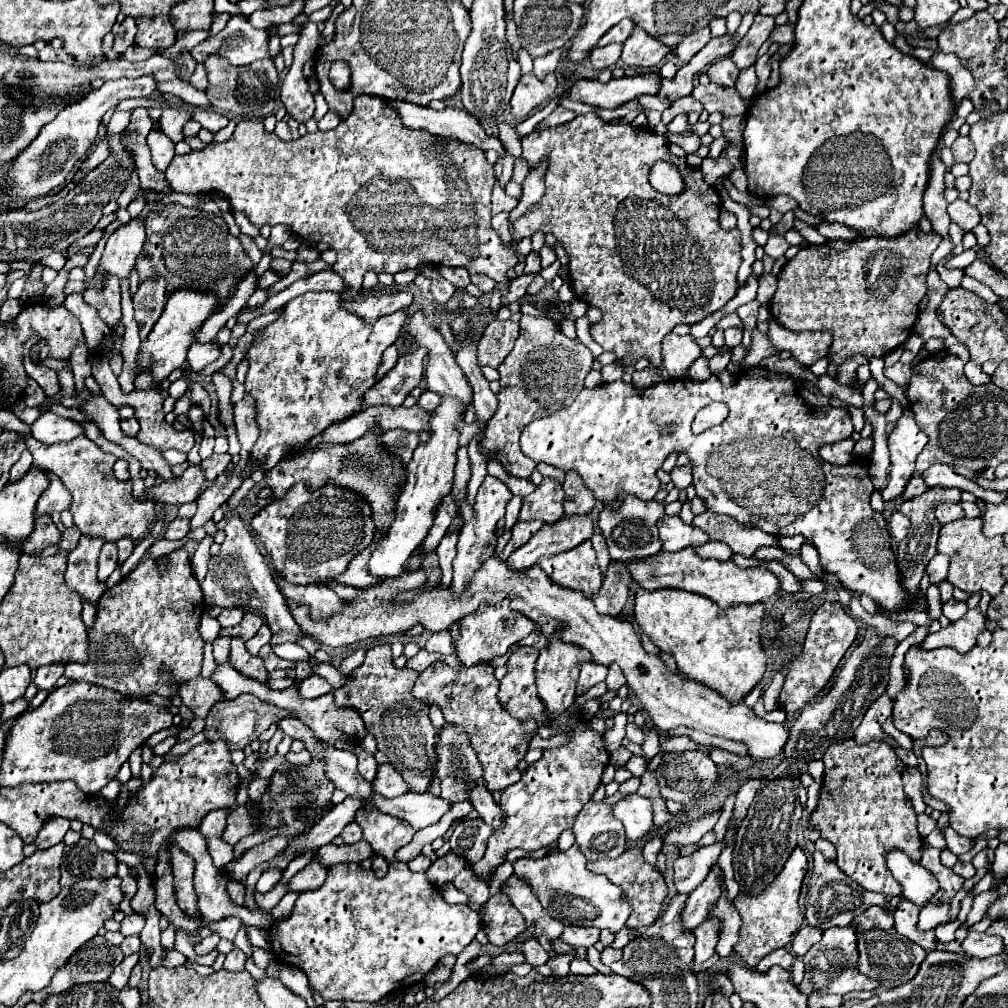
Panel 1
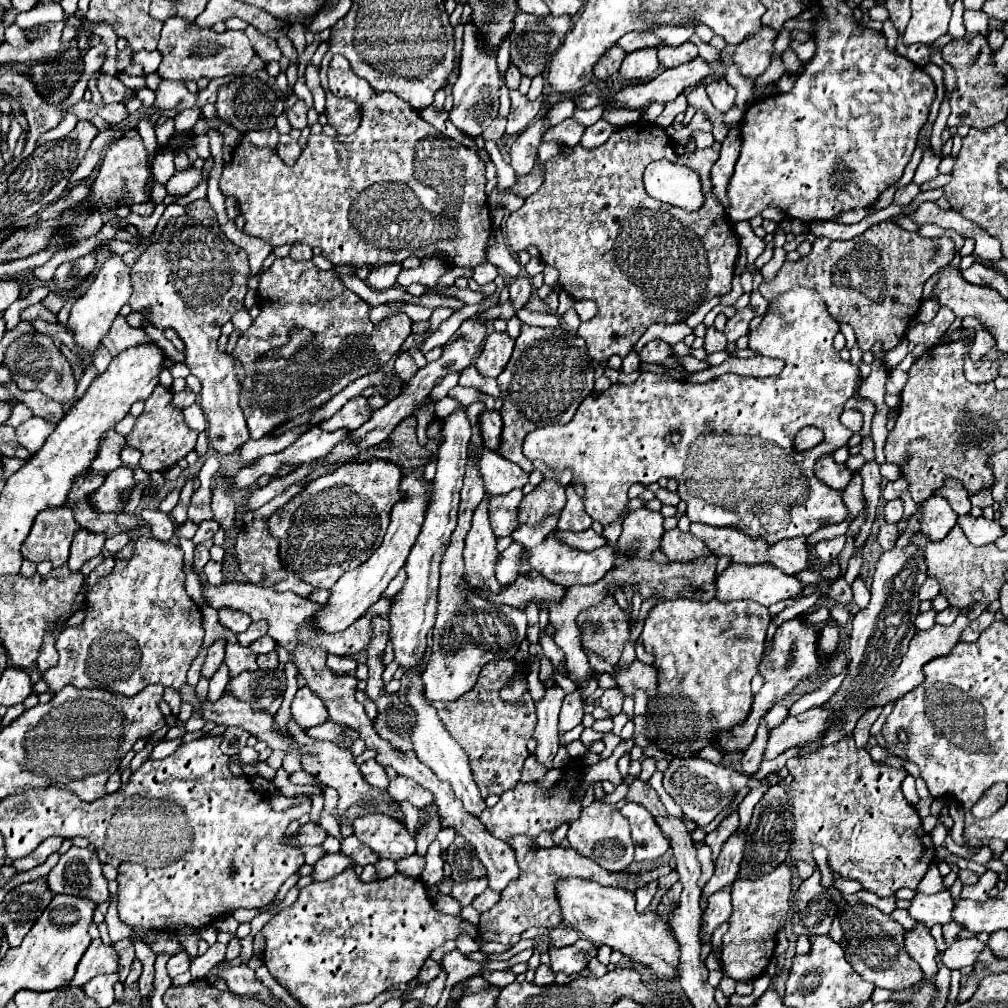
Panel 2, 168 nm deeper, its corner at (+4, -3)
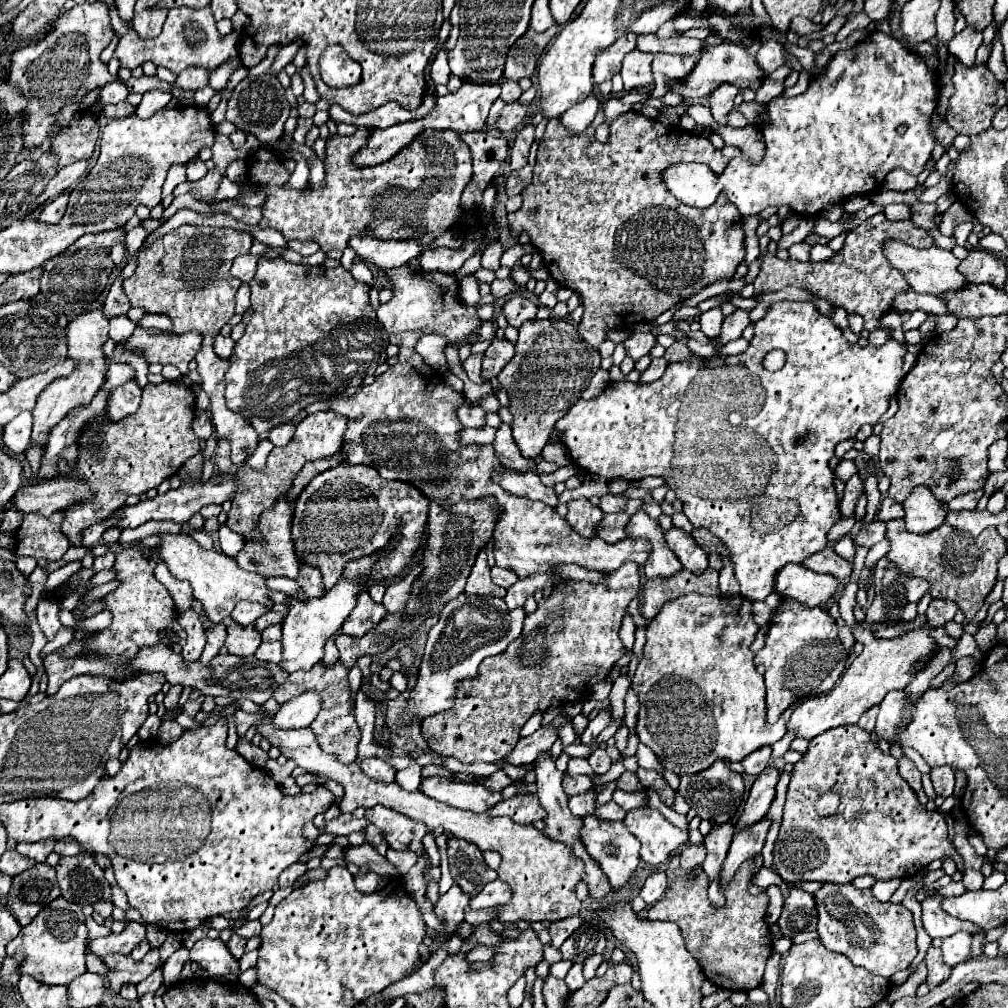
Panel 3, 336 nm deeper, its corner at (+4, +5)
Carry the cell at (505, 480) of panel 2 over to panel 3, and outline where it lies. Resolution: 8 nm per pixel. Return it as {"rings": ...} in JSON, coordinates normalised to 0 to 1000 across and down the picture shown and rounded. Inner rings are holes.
{"rings":[[[499,465],[499,469],[493,469],[493,473],[489,473],[489,477],[493,477],[499,485],[503,485],[509,491],[533,495],[533,497],[543,499],[545,503],[553,501],[551,487],[547,483],[541,483],[531,467],[509,469],[509,465]]]}

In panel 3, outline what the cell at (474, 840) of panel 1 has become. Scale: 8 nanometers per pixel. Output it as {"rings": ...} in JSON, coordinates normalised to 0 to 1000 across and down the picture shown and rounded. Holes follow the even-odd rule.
{"rings":[[[445,830],[443,848],[451,876],[467,890],[471,890],[481,876],[493,872],[493,866],[481,858],[477,844],[469,836]]]}

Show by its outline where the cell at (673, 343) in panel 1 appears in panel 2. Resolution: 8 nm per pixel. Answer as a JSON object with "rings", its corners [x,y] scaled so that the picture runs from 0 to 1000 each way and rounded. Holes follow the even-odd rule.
{"rings":[[[646,338],[636,346],[634,356],[636,356],[636,360],[658,360],[664,352],[666,352],[666,344],[662,340]]]}

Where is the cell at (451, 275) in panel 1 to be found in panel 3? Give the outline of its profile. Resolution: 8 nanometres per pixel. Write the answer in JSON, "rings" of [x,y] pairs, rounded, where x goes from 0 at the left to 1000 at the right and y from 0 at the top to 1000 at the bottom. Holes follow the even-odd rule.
{"rings":[[[464,273],[455,281],[455,297],[462,303],[487,302],[491,295],[485,291],[481,295],[475,292],[474,280],[470,273]]]}

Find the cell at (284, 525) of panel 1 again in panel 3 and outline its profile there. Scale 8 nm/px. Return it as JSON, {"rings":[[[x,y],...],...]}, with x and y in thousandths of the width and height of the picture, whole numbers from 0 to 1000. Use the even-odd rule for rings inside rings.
{"rings":[[[334,461],[334,465],[316,469],[293,497],[289,523],[293,551],[299,559],[314,563],[320,582],[328,584],[344,557],[382,545],[386,535],[396,529],[397,537],[374,557],[368,568],[370,576],[388,574],[406,561],[418,541],[424,503],[426,495],[404,477],[384,477],[368,461]]]}

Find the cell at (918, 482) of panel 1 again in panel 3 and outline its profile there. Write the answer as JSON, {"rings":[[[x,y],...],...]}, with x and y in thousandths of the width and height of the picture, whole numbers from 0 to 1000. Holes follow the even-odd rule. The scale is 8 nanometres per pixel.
{"rings":[[[878,493],[878,495],[874,497],[874,503],[872,503],[870,513],[872,513],[874,517],[894,515],[894,513],[896,513],[896,501],[894,501],[894,499],[890,499],[890,497],[886,497],[884,493]]]}

